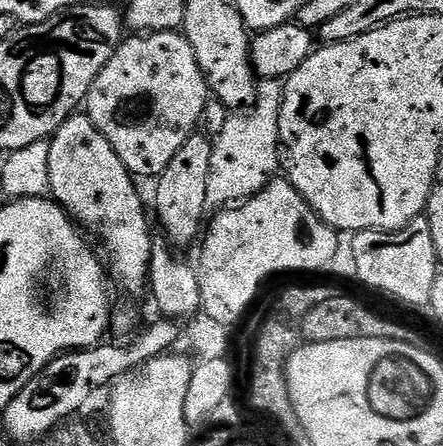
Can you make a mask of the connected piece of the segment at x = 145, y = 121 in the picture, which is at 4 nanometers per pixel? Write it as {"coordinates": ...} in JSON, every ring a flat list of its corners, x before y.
{"coordinates":[[180,31,133,34,130,37,130,40,129,37,122,39,117,53,95,78,84,107,90,122,101,131,103,138,107,138,107,142,111,142,115,154,119,154,123,166,127,166,134,177,156,178,171,166,171,158,175,158,183,142,198,131,197,123,205,107,211,104,211,93,203,70,199,70,199,62,195,62,195,50,191,50,187,38]]}

